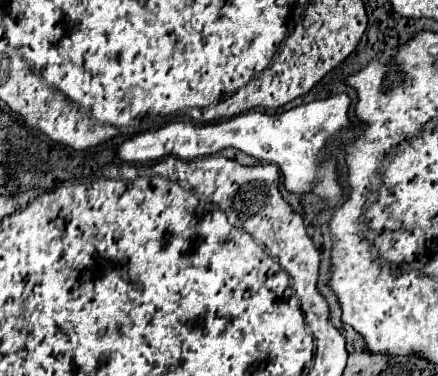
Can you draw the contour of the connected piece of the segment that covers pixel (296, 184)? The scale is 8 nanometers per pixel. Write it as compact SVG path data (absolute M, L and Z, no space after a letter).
M341 93L323 101L311 101L289 109L285 113L243 113L235 115L227 121L195 125L191 121L175 121L159 127L157 131L143 131L133 139L127 139L119 149L117 157L127 163L151 163L163 159L165 155L173 155L179 159L195 159L213 155L225 147L235 147L247 155L257 157L259 161L269 161L281 167L285 177L285 187L293 193L313 191L319 197L327 199L331 205L341 201L341 187L337 183L337 165L331 155L323 151L325 143L333 139L343 127L349 127L349 109L351 99Z

